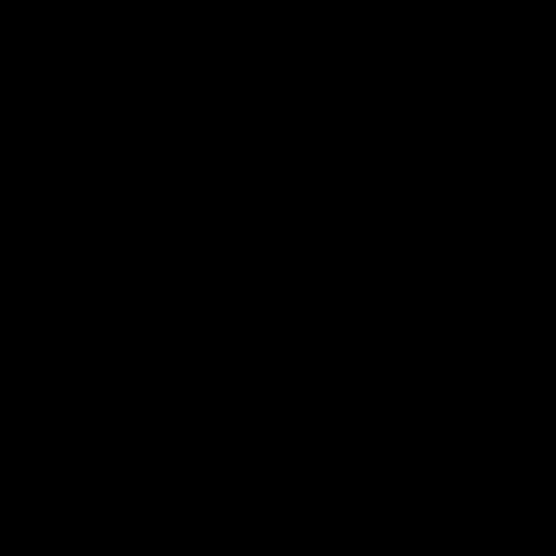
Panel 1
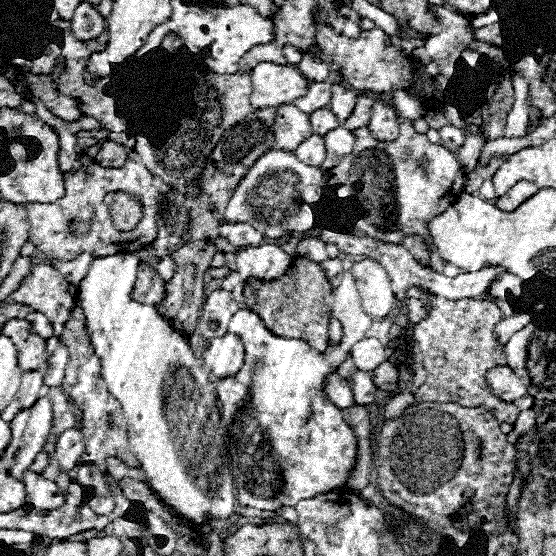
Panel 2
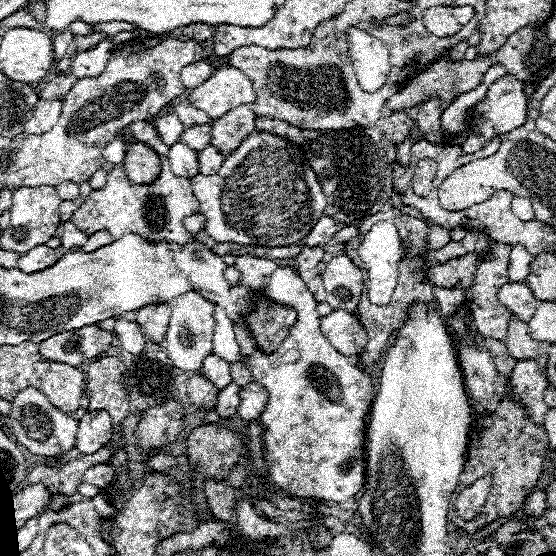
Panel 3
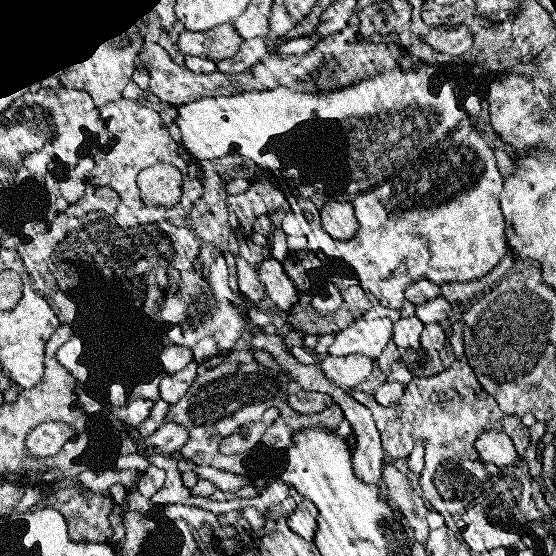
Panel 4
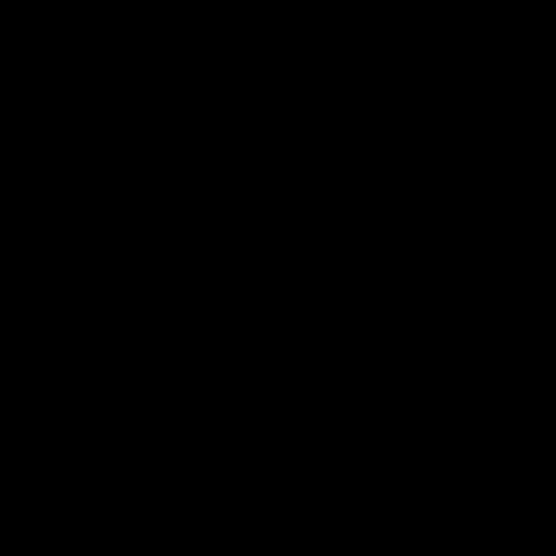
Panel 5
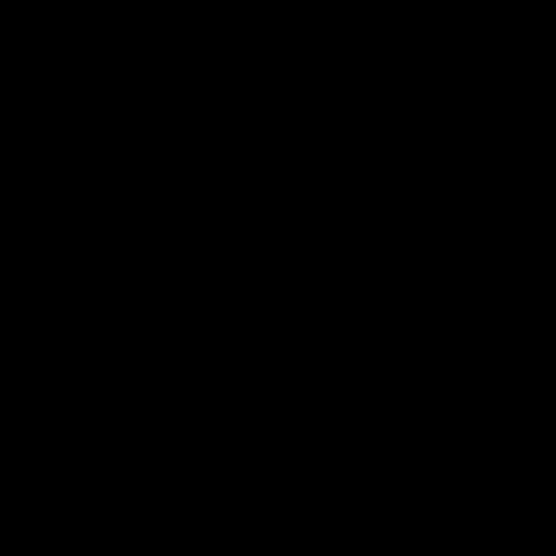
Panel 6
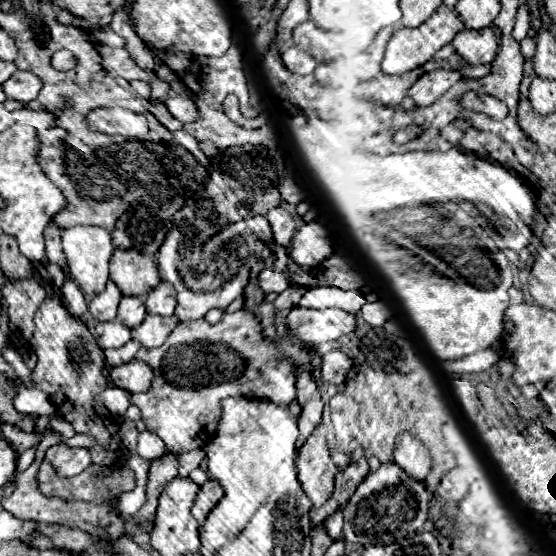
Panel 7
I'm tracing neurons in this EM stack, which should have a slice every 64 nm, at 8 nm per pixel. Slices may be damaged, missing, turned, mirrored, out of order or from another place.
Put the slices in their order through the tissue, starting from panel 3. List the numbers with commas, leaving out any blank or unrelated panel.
3, 7, 2, 4

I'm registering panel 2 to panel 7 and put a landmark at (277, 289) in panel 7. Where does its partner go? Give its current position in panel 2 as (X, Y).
(322, 258)

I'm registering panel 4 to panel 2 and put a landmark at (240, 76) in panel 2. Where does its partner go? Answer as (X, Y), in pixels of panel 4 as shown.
(64, 332)

